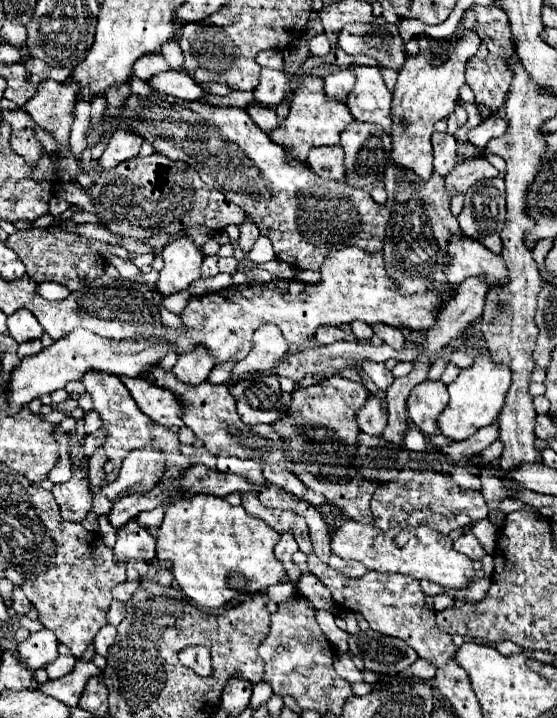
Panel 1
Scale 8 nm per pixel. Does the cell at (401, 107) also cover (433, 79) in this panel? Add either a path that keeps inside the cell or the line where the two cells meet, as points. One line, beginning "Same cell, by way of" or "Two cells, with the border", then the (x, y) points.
Same cell, by way of (413, 103)

